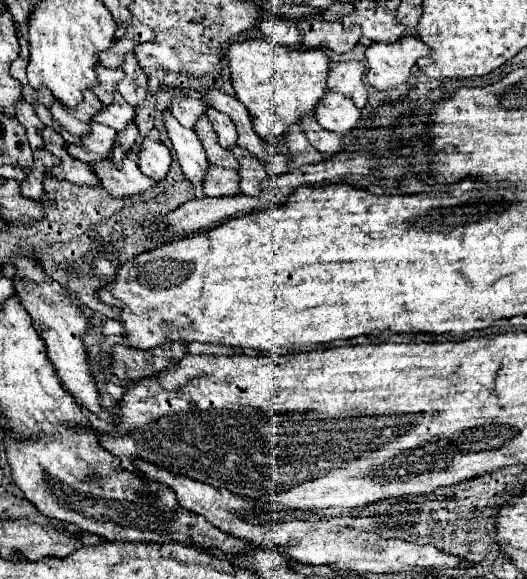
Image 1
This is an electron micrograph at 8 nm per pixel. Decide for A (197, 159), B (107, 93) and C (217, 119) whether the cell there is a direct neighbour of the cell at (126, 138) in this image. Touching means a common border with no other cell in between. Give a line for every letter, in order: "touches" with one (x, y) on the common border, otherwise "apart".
A: apart
B: apart
C: apart

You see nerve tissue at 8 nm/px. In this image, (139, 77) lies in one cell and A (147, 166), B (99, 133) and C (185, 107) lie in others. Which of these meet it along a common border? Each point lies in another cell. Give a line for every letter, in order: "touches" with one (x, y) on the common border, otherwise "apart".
A: apart
B: apart
C: apart

